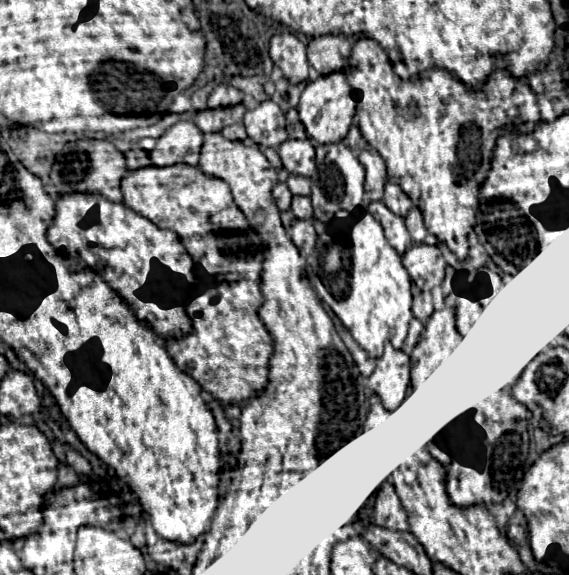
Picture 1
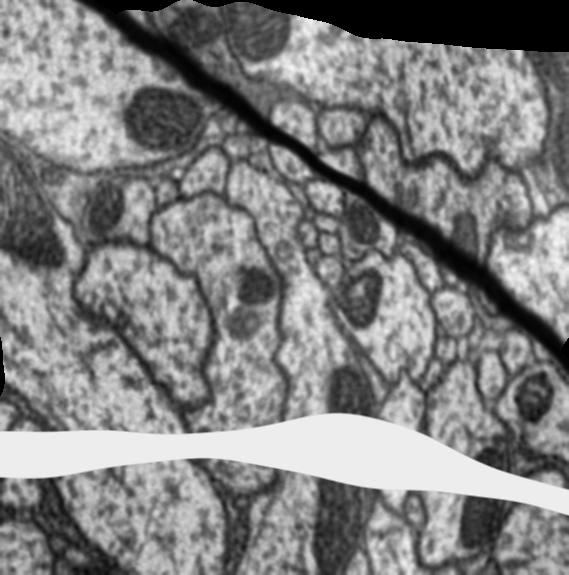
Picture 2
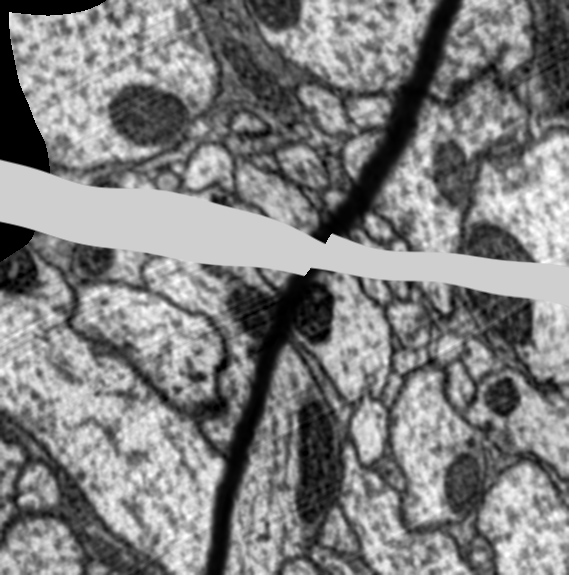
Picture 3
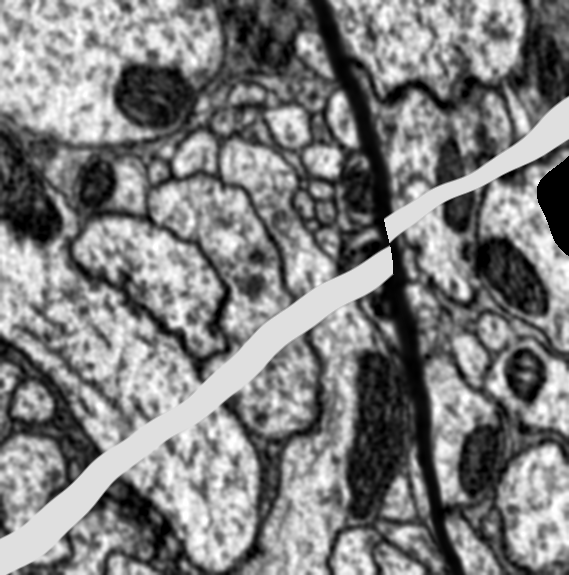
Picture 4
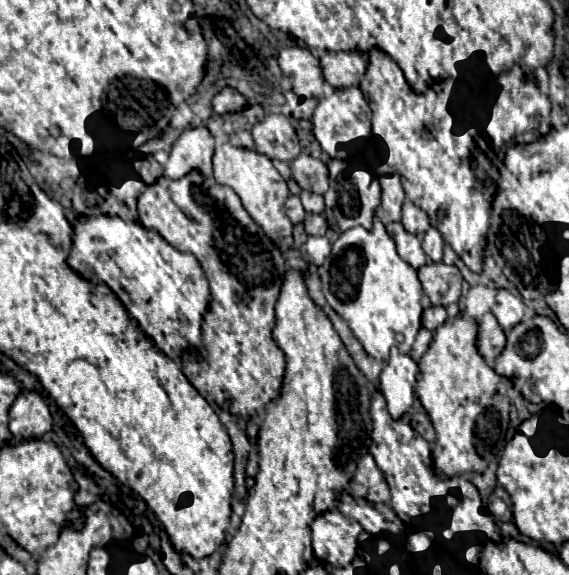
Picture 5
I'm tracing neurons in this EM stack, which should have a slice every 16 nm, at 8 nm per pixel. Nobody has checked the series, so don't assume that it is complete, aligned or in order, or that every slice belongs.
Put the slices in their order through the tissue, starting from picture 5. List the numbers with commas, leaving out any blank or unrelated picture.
5, 3, 1, 2, 4

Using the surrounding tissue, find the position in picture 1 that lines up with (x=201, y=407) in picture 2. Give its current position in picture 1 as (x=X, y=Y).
(x=186, y=341)

